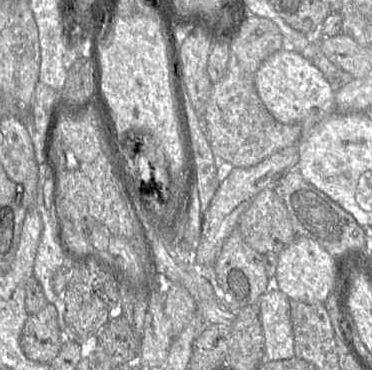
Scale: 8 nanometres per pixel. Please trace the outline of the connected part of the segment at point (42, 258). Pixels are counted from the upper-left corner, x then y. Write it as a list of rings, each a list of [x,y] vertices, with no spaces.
[[[35,167],[34,197],[35,197],[35,201],[37,204],[37,210],[38,210],[40,217],[41,217],[42,231],[41,231],[41,236],[40,236],[39,244],[38,244],[37,251],[36,251],[36,256],[34,259],[33,276],[35,277],[35,279],[39,283],[39,285],[41,286],[47,303],[54,305],[56,308],[58,326],[59,326],[59,329],[62,333],[62,345],[63,345],[63,343],[64,343],[64,330],[66,330],[66,323],[65,323],[65,319],[64,319],[66,306],[65,306],[63,297],[58,296],[54,292],[52,280],[53,280],[53,276],[54,276],[55,272],[61,266],[63,266],[66,263],[66,261],[64,259],[61,248],[60,248],[60,246],[57,242],[57,239],[56,239],[56,234],[55,234],[55,230],[53,227],[52,212],[51,212],[51,210],[47,211],[44,206],[43,187],[41,185],[38,185],[38,180],[37,180],[37,185],[36,185],[36,167]]]

